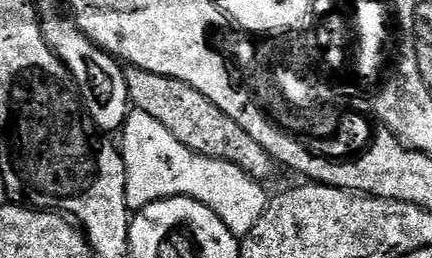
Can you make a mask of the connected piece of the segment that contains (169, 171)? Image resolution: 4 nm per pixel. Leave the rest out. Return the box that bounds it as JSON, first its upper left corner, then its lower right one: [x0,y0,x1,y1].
[119,109,270,240]

